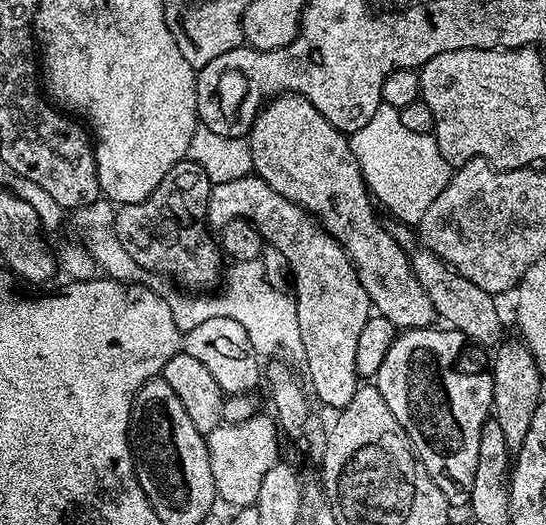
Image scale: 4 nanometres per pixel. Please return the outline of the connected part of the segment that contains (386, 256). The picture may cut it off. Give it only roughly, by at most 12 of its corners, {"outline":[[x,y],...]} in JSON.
{"outline":[[300,93],[247,129],[253,173],[345,248],[399,331],[436,309],[350,138]]}

